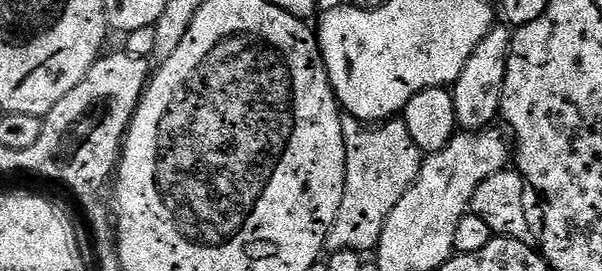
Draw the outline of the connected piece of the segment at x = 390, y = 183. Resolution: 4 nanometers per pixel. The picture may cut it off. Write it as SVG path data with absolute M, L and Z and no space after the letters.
M344 114L341 115L340 121L346 146L346 182L342 194L342 206L328 232L326 248L329 253L350 250L367 254L367 252L371 253L376 243L380 241L382 226L390 210L398 206L398 202L404 197L408 187L415 182L416 175L420 173L422 153L420 147L414 142L414 138L410 138L410 130L406 130L403 119L393 118L377 123L375 126L369 126L365 121L356 120L353 116Z

